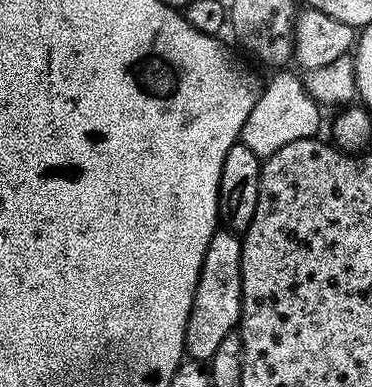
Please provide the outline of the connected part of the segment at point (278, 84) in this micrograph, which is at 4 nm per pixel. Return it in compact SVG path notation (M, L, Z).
M281 68L255 100L255 108L251 108L251 116L247 116L247 124L243 124L239 141L247 144L251 152L261 159L270 158L279 148L291 144L291 140L318 137L317 129L321 126L322 107L305 90L305 83L300 77L292 74L292 69Z

